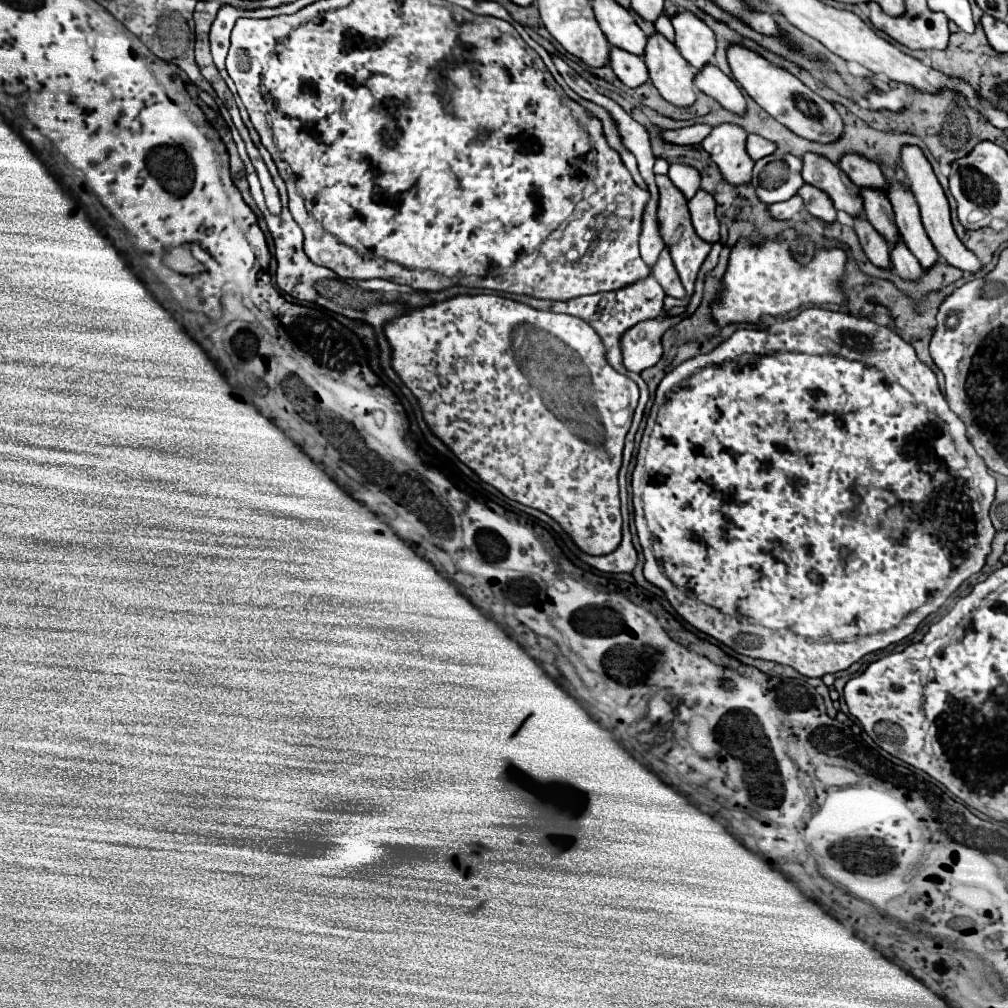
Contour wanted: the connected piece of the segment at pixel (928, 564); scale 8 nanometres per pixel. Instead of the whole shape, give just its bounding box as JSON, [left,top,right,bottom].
[631,308,996,678]

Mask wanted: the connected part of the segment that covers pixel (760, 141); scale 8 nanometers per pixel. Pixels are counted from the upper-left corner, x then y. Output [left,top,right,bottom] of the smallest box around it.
[746,134,776,162]

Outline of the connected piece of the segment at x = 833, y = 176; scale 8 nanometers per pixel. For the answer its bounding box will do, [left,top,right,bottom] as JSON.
[802,154,864,216]

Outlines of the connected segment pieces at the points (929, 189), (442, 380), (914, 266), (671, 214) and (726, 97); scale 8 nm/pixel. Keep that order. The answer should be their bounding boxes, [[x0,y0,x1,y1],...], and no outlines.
[[900,146,984,274],[384,294,640,556],[890,240,924,282],[656,176,712,296],[696,66,746,116]]

